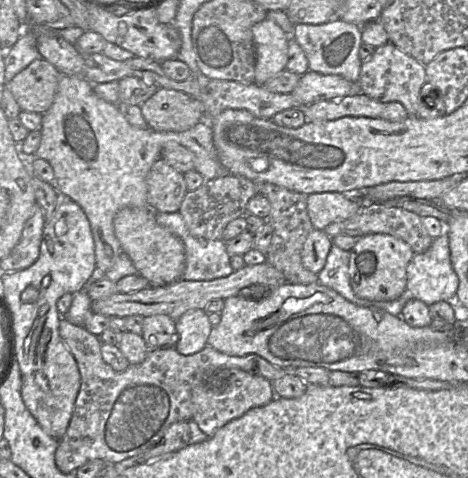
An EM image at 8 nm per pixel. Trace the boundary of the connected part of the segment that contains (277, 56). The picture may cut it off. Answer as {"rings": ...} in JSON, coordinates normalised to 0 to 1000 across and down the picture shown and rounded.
{"rings":[[[566,38],[538,56],[545,92],[543,174],[562,178],[609,144],[618,73],[585,44]]]}

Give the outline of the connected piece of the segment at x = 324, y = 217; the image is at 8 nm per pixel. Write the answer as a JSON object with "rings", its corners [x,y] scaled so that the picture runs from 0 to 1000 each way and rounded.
{"rings":[[[726,402],[658,408],[656,439],[671,479],[694,481],[707,467],[754,454],[774,429]]]}

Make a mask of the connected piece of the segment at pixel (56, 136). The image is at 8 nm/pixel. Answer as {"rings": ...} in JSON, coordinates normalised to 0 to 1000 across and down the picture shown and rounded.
{"rings":[[[130,157],[109,224],[90,238],[88,295],[73,328],[98,335],[113,351],[120,397],[135,414],[165,425],[182,444],[203,513],[205,561],[231,567],[261,531],[259,513],[246,494],[241,458],[267,433],[314,433],[312,370],[325,345],[344,331],[348,305],[363,295],[404,312],[415,324],[415,356],[440,377],[487,364],[455,299],[451,255],[429,251],[410,268],[389,274],[331,274],[282,264],[252,230],[252,224],[207,201],[199,178],[177,159]]]}

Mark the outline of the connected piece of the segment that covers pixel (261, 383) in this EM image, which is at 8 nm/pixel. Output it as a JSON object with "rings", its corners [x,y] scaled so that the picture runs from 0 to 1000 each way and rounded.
{"rings":[[[447,770],[425,780],[410,808],[412,879],[451,914],[494,879],[588,833],[581,799],[562,787],[506,770]]]}

